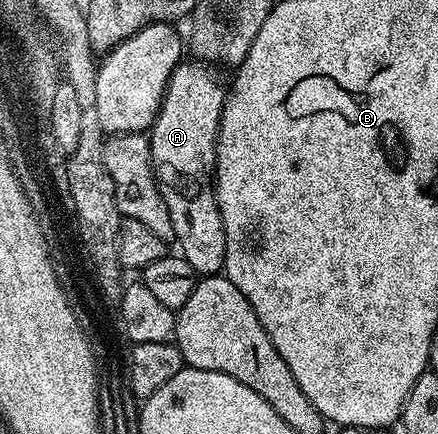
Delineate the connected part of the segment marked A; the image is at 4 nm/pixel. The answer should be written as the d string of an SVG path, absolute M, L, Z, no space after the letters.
M195 57L187 61L181 61L174 69L174 73L168 82L168 88L164 91L164 100L160 102L160 112L152 122L150 128L150 138L152 141L152 171L156 175L156 181L160 184L160 192L166 201L166 209L170 209L170 225L174 225L174 243L178 245L179 254L188 264L193 267L197 276L219 275L224 269L224 258L226 257L226 229L222 225L222 213L216 204L216 184L214 182L214 172L216 169L216 138L220 132L220 118L224 112L224 100L226 98L226 83L220 80L220 75L215 71L217 68L211 62L201 61Z

